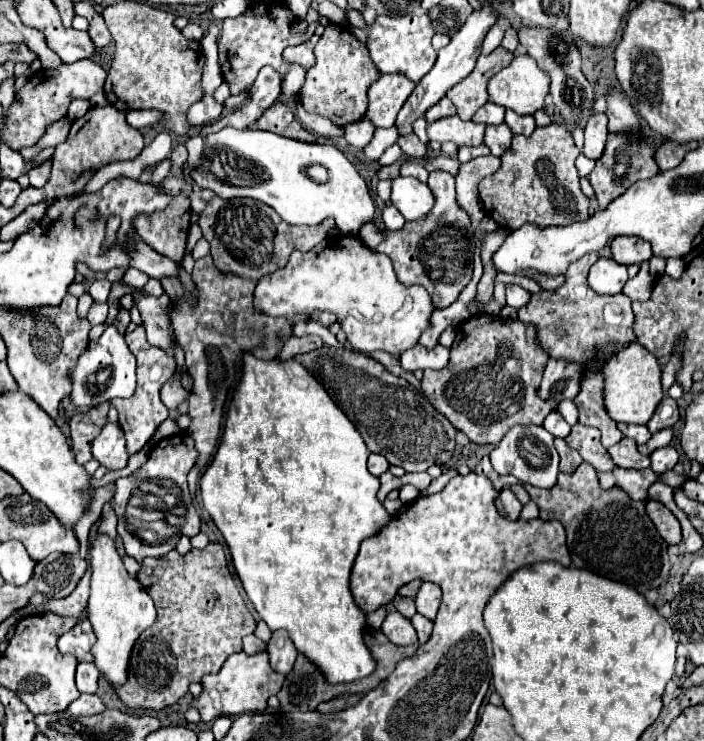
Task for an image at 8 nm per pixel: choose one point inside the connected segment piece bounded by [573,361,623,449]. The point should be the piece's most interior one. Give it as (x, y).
(589, 401)

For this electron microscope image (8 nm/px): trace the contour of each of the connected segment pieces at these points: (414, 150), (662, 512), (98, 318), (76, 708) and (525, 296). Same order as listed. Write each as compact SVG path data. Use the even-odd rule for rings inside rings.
M413 133L407 137L399 137L397 143L401 145L401 149L411 155L411 157L427 157L427 145L419 141L419 137L415 137Z
M649 501L647 503L647 513L651 517L651 521L655 523L657 531L661 533L661 537L669 543L669 545L679 545L683 541L683 533L679 527L679 521L675 519L675 515L659 501Z
M93 303L93 307L91 307L89 313L87 313L89 323L91 323L91 325L101 325L101 323L105 323L107 311L109 311L109 305L107 305L107 303Z
M81 695L79 699L75 699L69 707L67 707L73 715L83 715L83 717L89 717L89 715L97 715L103 711L103 701L97 697L97 695Z
M507 285L507 305L521 309L529 303L529 299L531 299L531 293L521 285Z

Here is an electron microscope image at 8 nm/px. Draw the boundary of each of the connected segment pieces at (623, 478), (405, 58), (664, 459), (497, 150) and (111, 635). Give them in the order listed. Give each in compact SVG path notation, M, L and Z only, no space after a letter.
M617 467L611 473L599 473L599 481L603 489L613 485L621 487L631 499L647 499L647 487L651 485L651 471L649 469L621 469Z
M409 13L409 15L403 15L403 17L381 15L371 25L367 49L369 49L369 55L371 55L371 59L375 61L375 65L381 73L401 73L401 75L405 75L405 77L409 77L411 81L417 83L435 65L437 53L431 47L433 35L435 35L435 29L433 29L427 13L419 13L419 15Z
M667 445L663 449L657 449L651 453L651 469L659 475L659 473L665 473L669 469L673 469L675 465L679 463L679 453L675 447Z
M507 123L489 125L485 129L485 145L491 149L491 155L495 157L501 157L507 151L507 147L511 147L511 139L513 139L513 133L507 127Z
M97 535L91 549L91 595L89 595L89 621L97 635L97 643L93 645L93 663L99 673L107 679L109 685L123 685L127 681L131 651L139 639L139 635L151 627L157 619L153 599L147 595L143 585L135 581L123 567L123 561L115 549L115 543L107 535Z

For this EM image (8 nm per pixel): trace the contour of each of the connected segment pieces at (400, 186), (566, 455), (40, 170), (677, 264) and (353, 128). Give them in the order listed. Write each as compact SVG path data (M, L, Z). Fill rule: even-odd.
M397 177L391 189L391 201L407 221L425 219L435 205L433 191L415 177Z
M555 439L555 449L559 451L559 457L561 457L561 465L559 465L561 473L571 473L581 465L583 461L581 455L575 449L569 449L563 439Z
M53 157L51 159L47 159L47 163L43 163L43 165L39 165L37 169L33 169L29 175L31 175L31 185L33 187L43 187L45 183L47 183L47 179L51 177L51 163L53 163Z
M667 259L665 273L673 279L679 279L685 273L685 261L683 259Z
M361 119L361 121L353 123L353 125L345 125L345 139L353 147L363 149L371 141L373 131L375 131L375 127L369 123L369 119Z

